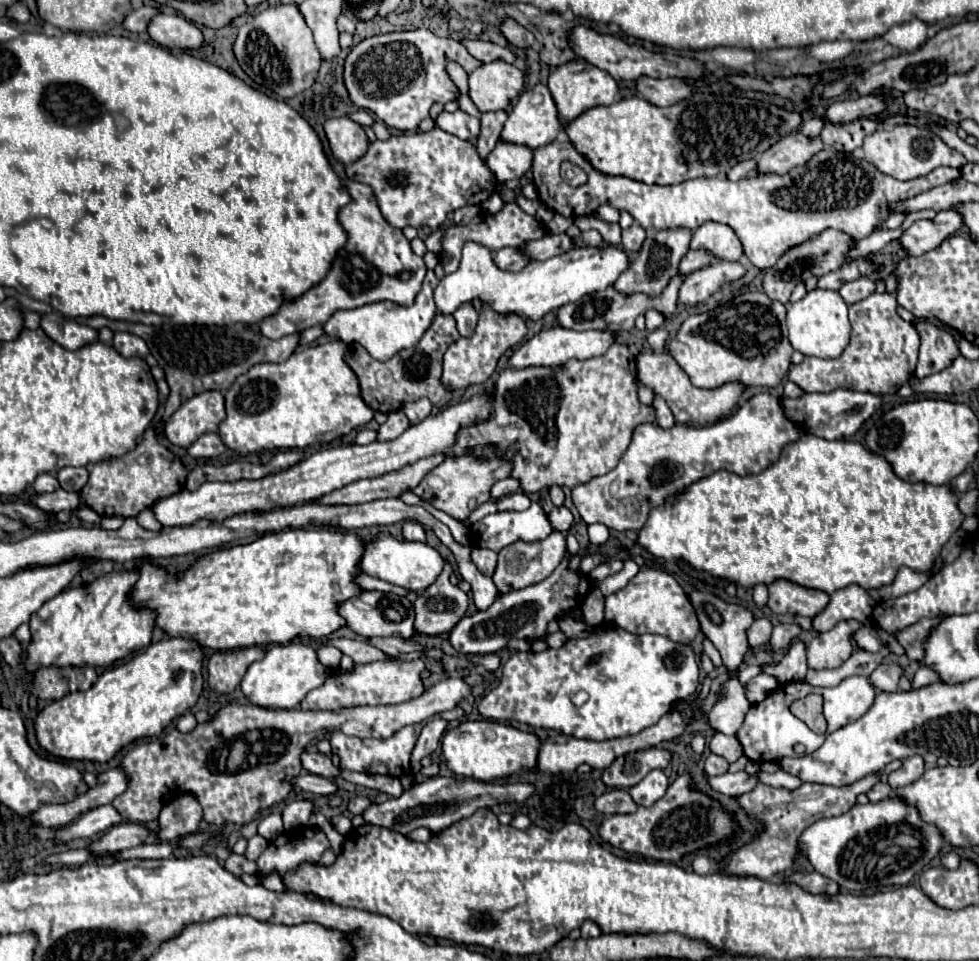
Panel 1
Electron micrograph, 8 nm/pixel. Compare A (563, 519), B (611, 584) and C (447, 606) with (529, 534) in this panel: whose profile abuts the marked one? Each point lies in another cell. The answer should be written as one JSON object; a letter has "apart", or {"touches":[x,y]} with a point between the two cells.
{"A":{"touches":[550,523]},"B":"apart","C":"apart"}

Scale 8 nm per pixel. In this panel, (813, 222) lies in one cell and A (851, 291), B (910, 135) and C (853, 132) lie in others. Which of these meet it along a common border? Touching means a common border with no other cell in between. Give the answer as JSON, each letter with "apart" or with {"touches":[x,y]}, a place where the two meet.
{"A":"apart","B":{"touches":[909,179]},"C":{"touches":[837,149]}}

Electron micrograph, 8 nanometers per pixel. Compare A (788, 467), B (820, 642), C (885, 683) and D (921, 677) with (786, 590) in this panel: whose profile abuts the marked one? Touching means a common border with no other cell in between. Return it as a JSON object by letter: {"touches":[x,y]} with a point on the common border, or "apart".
{"A":{"touches":[799,584]},"B":"apart","C":"apart","D":"apart"}

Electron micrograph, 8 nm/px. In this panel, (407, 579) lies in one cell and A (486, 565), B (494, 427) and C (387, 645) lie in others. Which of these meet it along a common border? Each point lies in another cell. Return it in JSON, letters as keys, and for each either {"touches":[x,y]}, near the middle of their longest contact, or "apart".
{"A":"apart","B":"apart","C":"apart"}

